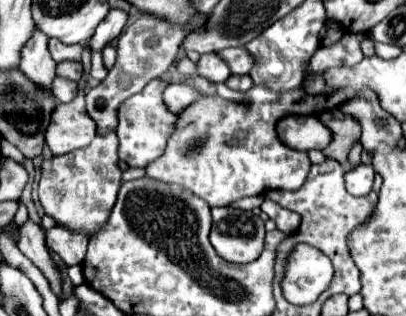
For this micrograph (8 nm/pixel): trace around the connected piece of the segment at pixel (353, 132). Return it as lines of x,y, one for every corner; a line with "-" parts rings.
331,109
331,111
323,111
317,115
323,125
327,125
327,129
333,133
331,143
323,149
323,155
329,159
339,161
341,165
347,163
347,153
351,149
351,145
361,137
361,129
359,123
353,117
343,115
339,109

